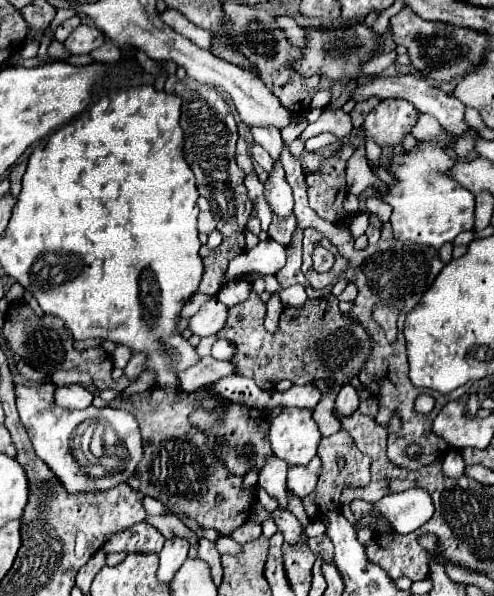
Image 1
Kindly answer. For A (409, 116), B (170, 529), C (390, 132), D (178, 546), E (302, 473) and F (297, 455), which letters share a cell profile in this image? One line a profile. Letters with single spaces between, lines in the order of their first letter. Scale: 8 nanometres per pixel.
A C
B
D
E
F

